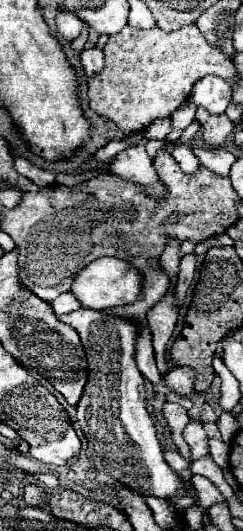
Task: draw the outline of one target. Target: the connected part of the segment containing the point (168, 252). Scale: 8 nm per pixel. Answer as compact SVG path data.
M170 242L170 244L166 246L166 250L164 250L164 258L160 258L160 260L162 260L162 266L164 266L164 270L168 272L170 278L178 274L178 264L180 264L178 250L180 250L180 248L176 246L176 242Z

